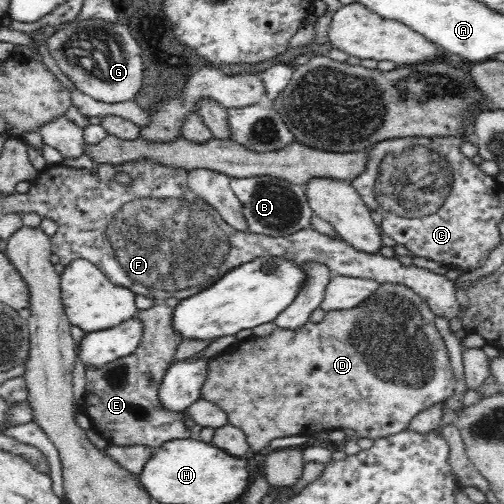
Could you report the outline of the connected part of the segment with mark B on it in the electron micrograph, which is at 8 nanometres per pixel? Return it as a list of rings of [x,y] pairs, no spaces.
[[[272,176],[231,178],[231,188],[242,205],[242,215],[252,233],[271,237],[288,236],[290,233],[310,228],[310,218],[314,216],[308,204],[305,188]]]

